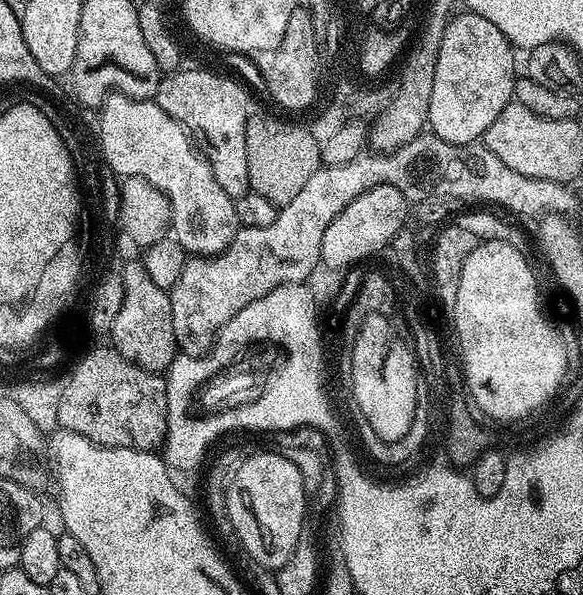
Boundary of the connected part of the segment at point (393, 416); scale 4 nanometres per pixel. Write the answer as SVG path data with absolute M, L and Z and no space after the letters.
M370 318L370 322L366 322L366 330L358 337L358 350L348 350L348 355L356 403L364 412L369 433L382 438L383 443L400 441L412 426L416 412L419 370L410 370L406 350L390 338L390 329L382 318Z

